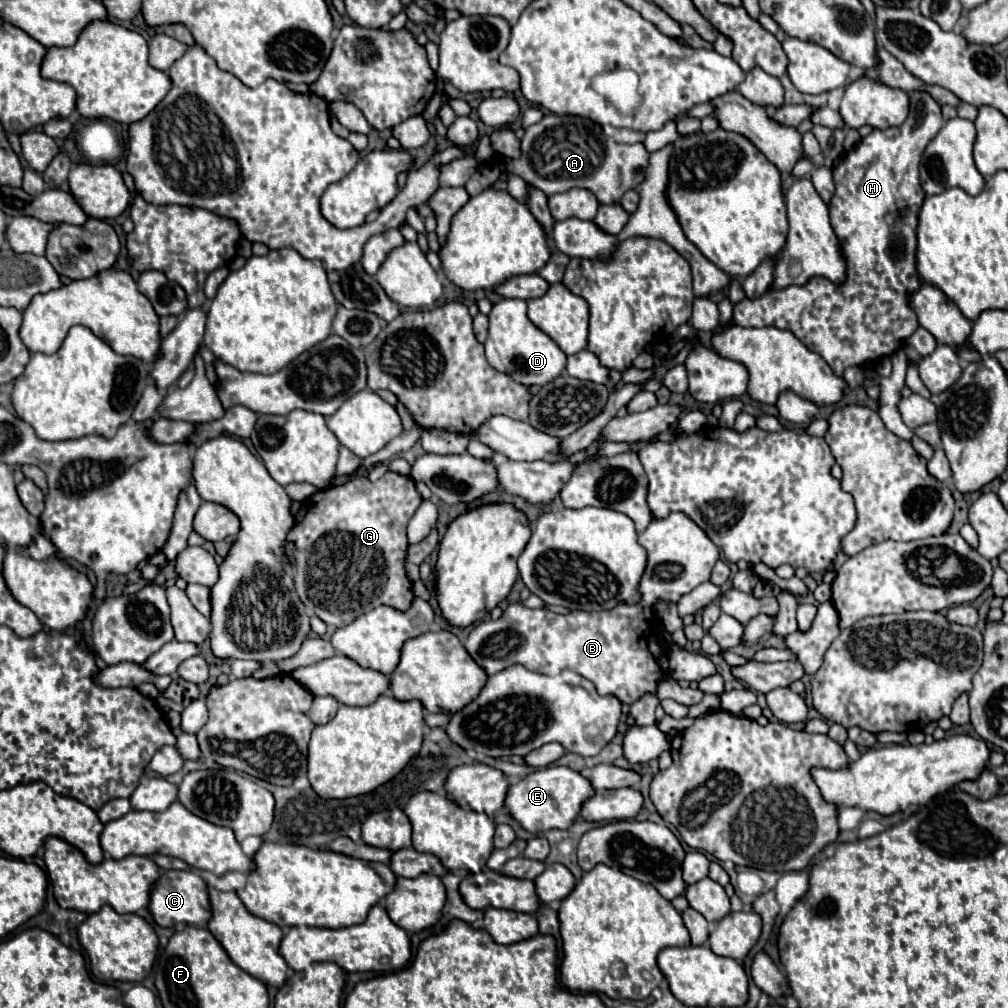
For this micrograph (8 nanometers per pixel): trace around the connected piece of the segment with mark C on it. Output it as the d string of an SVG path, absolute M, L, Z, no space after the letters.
M163 871L153 893L149 909L153 919L161 927L175 927L179 923L185 925L207 925L211 919L211 903L207 893L207 883L197 871Z

